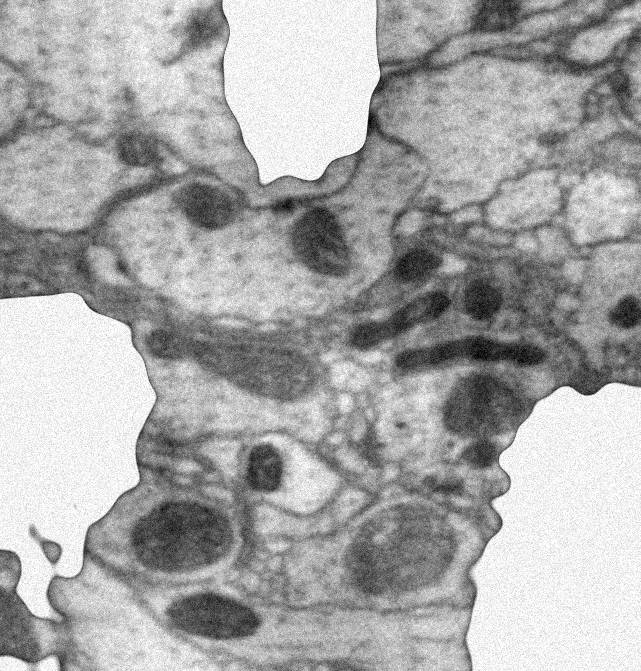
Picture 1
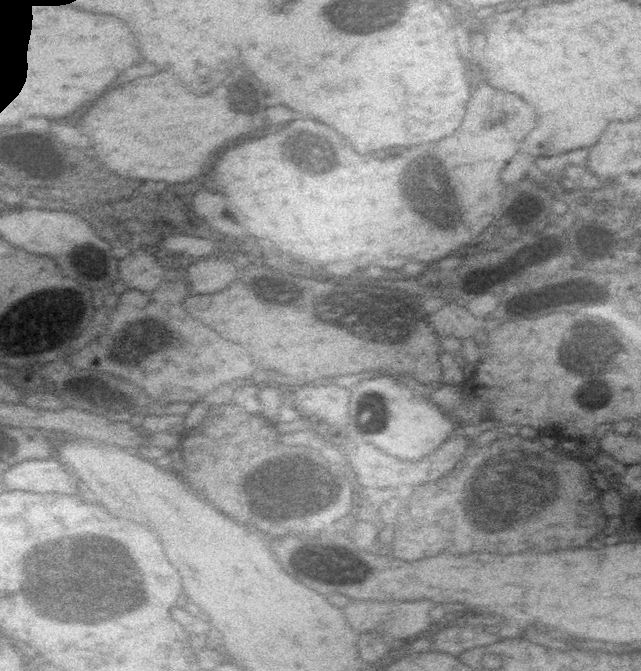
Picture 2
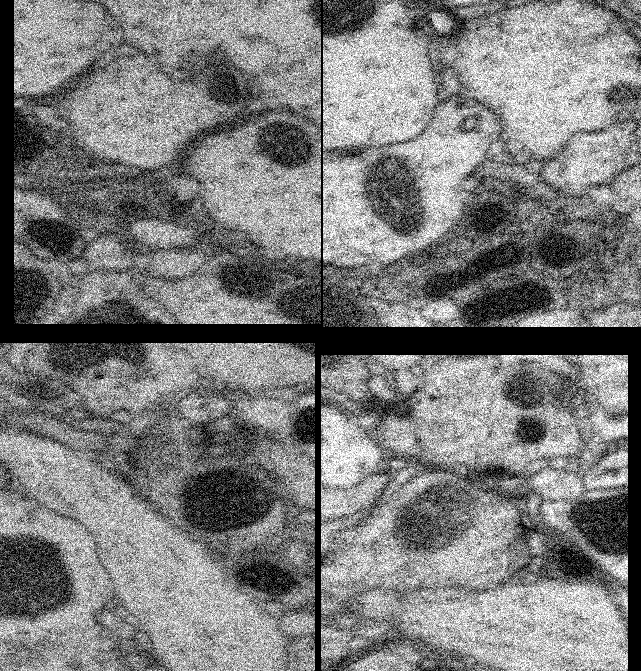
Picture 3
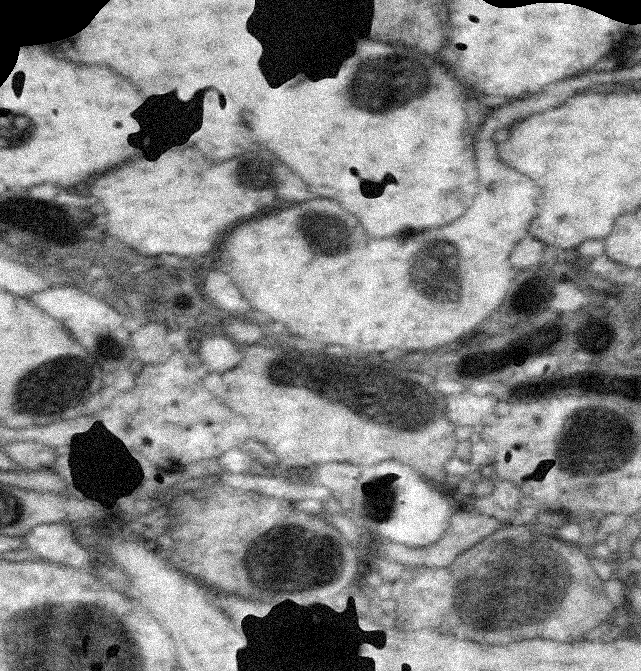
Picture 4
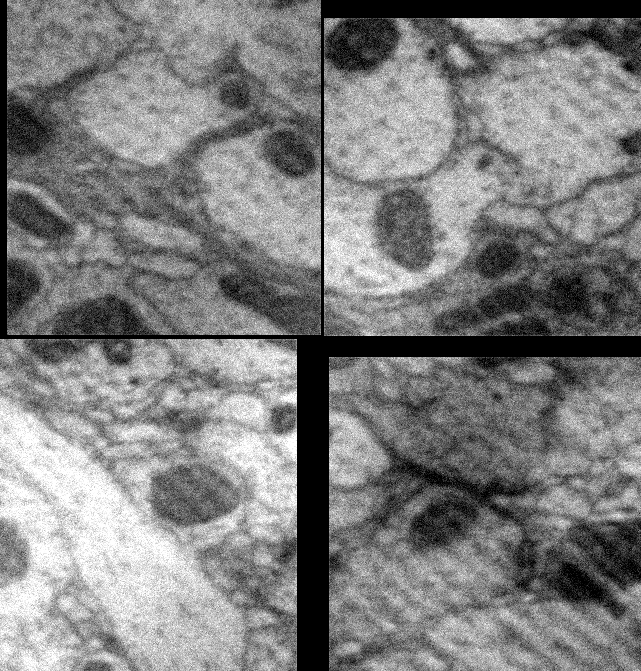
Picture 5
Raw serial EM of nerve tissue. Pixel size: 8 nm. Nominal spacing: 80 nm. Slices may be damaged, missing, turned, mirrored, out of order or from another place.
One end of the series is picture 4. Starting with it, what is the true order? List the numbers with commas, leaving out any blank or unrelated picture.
4, 1, 2, 3, 5

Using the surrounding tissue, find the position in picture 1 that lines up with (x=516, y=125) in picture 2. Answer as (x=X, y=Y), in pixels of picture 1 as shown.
(x=409, y=182)

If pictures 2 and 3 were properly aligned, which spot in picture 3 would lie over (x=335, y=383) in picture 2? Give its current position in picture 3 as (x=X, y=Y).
(x=279, y=394)

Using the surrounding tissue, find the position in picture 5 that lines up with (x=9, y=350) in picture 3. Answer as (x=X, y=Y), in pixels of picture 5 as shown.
(x=21, y=320)

